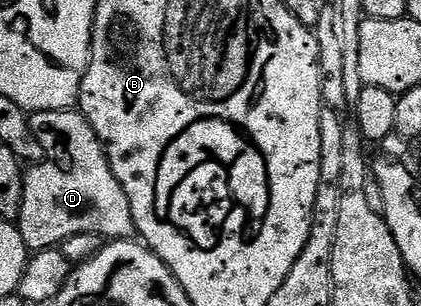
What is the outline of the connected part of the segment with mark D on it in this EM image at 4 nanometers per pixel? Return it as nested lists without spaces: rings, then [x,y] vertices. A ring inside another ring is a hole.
[[[80,111],[34,112],[29,121],[35,138],[43,146],[45,159],[36,161],[25,174],[23,210],[19,221],[25,245],[30,250],[56,248],[75,234],[99,234],[109,240],[130,239],[135,229],[129,199],[111,170],[101,139]]]

